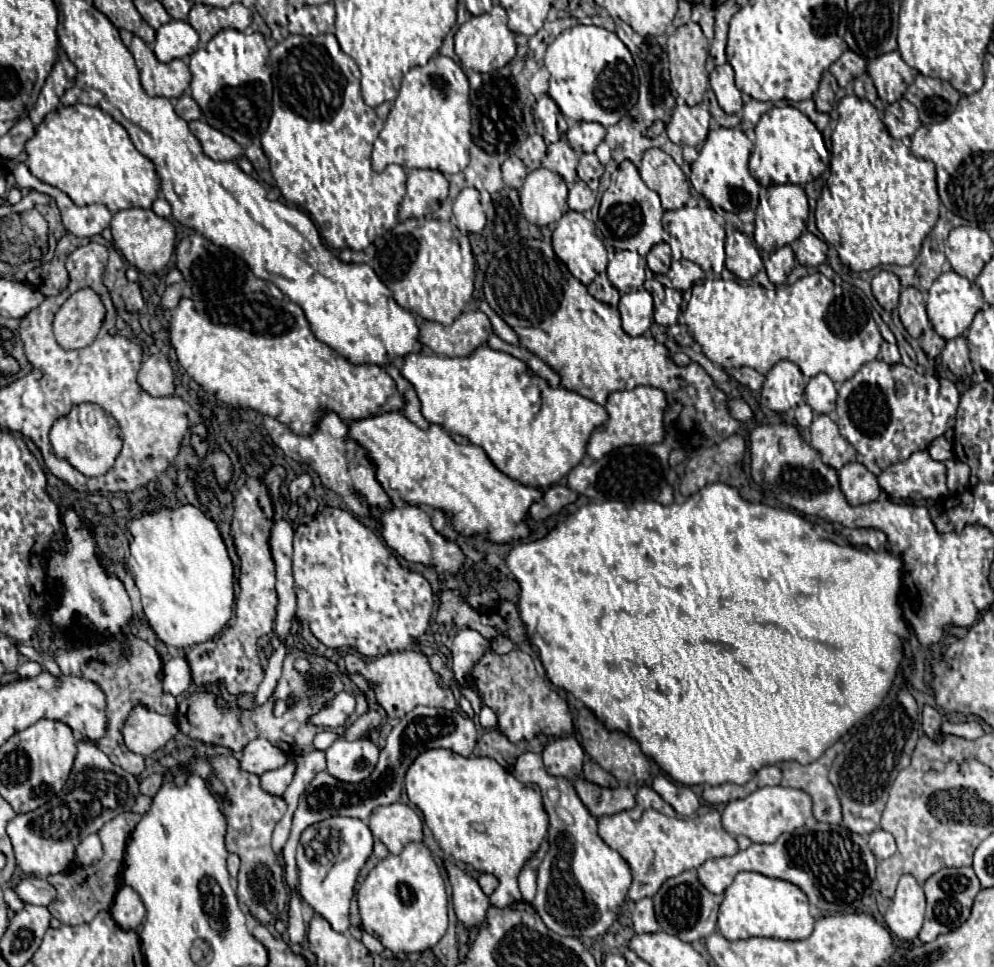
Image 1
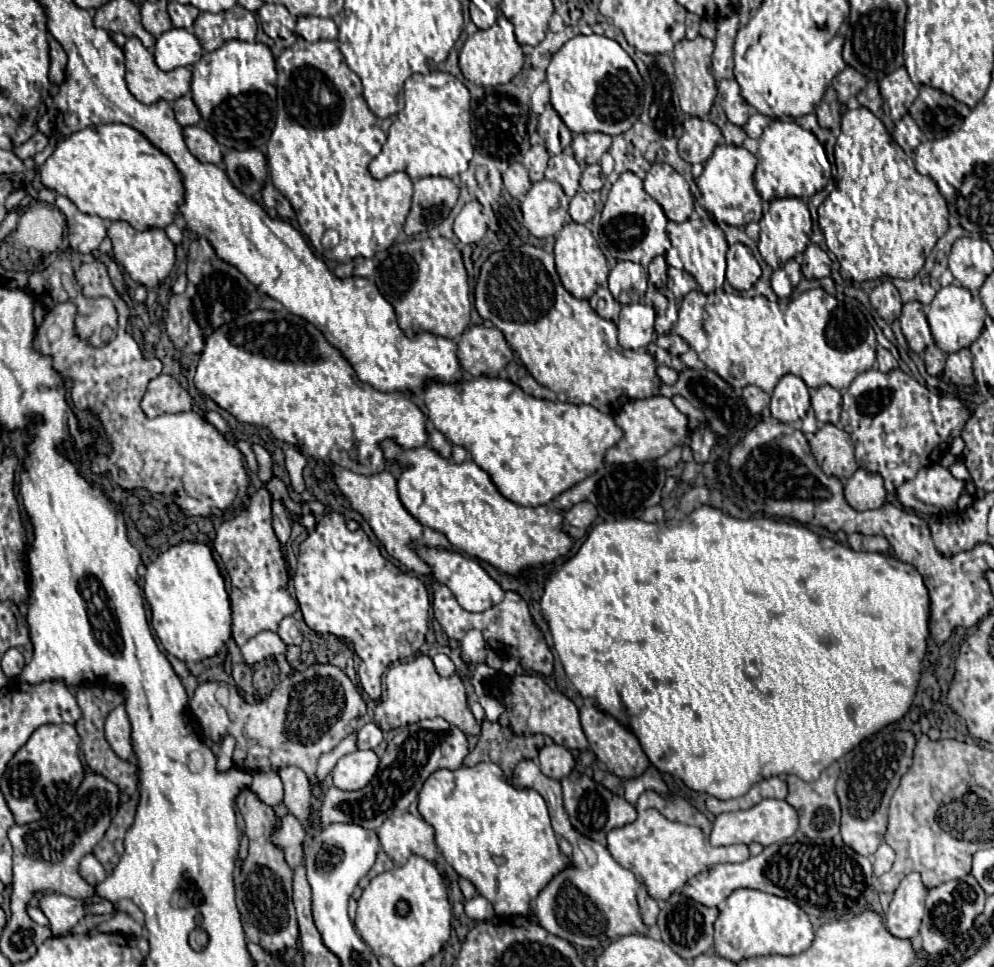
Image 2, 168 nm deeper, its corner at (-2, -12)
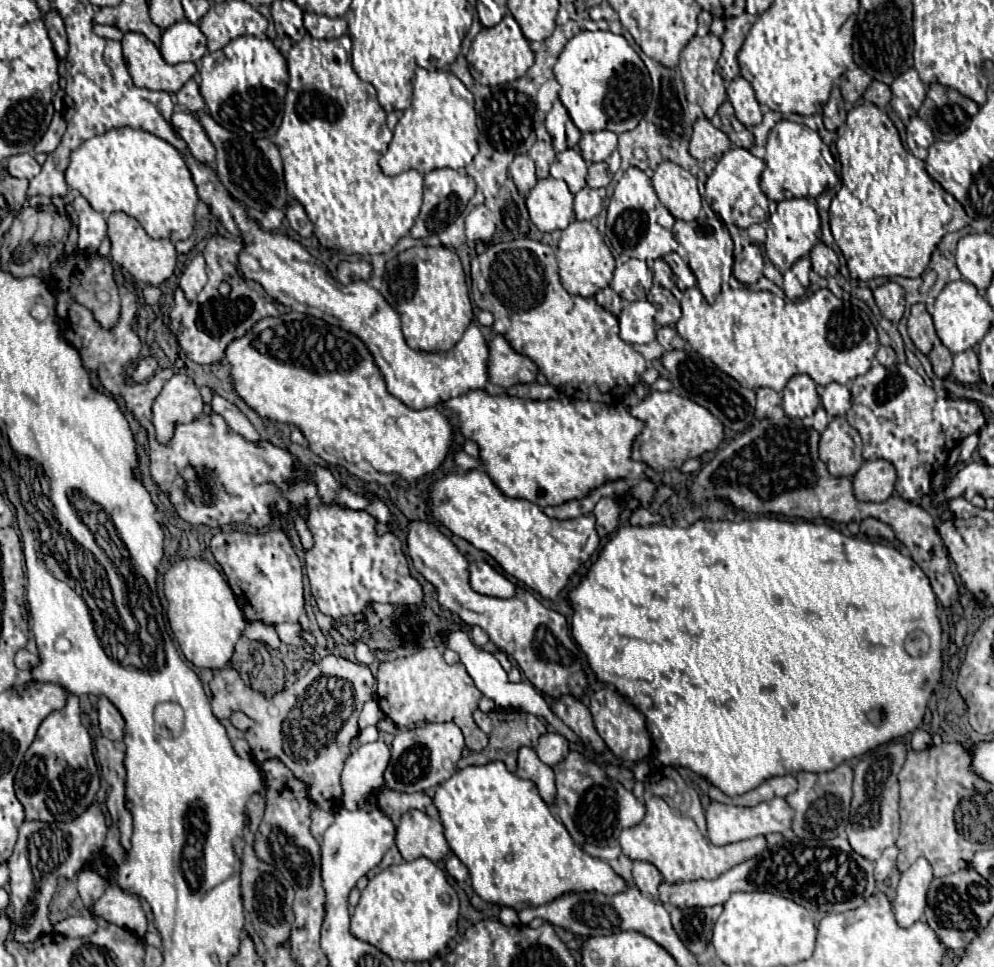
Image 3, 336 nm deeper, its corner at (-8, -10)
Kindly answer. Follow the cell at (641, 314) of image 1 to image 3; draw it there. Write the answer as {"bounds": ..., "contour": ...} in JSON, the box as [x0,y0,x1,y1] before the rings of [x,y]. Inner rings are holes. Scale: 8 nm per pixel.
{"bounds":[620,300,656,344],"contour":[[[648,300],[630,302],[620,320],[620,338],[628,344],[648,344],[656,340],[656,322],[654,322],[656,308]]]}

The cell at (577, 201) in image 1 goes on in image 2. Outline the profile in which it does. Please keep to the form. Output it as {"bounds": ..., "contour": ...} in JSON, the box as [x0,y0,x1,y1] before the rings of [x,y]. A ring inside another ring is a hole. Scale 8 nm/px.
{"bounds":[570,190,594,224],"contour":[[[578,190],[576,196],[570,200],[570,216],[578,224],[586,224],[594,216],[594,200],[590,198],[588,192]]]}

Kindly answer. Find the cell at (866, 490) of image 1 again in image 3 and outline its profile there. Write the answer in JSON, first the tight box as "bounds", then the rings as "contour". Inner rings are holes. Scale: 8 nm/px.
{"bounds":[854,460,896,502],"contour":[[[866,460],[854,474],[854,494],[862,502],[884,502],[894,492],[896,470],[888,460]]]}

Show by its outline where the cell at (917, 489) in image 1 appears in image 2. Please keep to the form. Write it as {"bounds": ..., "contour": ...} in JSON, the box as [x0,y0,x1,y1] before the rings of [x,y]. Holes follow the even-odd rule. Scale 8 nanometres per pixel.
{"bounds":[896,464,964,514],"contour":[[[934,464],[920,468],[914,480],[896,488],[898,502],[920,514],[954,512],[958,498],[964,494],[964,482],[956,480],[950,470]]]}

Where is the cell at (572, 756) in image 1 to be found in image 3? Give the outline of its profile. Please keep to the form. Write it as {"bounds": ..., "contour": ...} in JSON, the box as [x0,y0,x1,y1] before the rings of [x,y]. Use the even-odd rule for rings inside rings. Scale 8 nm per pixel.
{"bounds":[534,732,570,766],"contour":[[[546,732],[546,734],[542,734],[538,738],[538,744],[536,744],[534,750],[536,750],[538,758],[544,764],[548,764],[548,766],[554,766],[554,764],[562,762],[568,756],[568,752],[570,752],[568,740],[562,734],[558,734],[558,732]]]}

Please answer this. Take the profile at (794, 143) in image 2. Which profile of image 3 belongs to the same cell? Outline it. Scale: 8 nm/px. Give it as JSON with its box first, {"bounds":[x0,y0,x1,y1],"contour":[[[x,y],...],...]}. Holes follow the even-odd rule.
{"bounds":[760,120,839,202],"contour":[[[780,120],[772,128],[766,142],[764,162],[766,166],[761,175],[760,187],[774,202],[784,198],[816,198],[839,182],[835,170],[836,159],[830,147],[823,143],[818,132],[790,120]]]}

